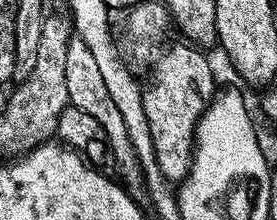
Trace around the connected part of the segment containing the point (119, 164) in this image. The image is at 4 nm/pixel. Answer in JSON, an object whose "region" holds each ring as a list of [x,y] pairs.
{"region":[[[78,38],[69,39],[66,46],[66,94],[71,107],[91,114],[102,126],[102,130],[106,134],[108,149],[112,151],[114,172],[117,172],[115,175],[118,177],[119,183],[123,185],[129,196],[143,197],[146,192],[144,171],[140,168],[138,154],[134,154],[130,133],[126,131],[126,122],[123,121],[118,106],[114,106],[114,98],[110,98],[110,90],[106,90],[106,82],[98,70],[94,54],[90,54],[90,50],[86,50],[86,42],[82,42]]]}

